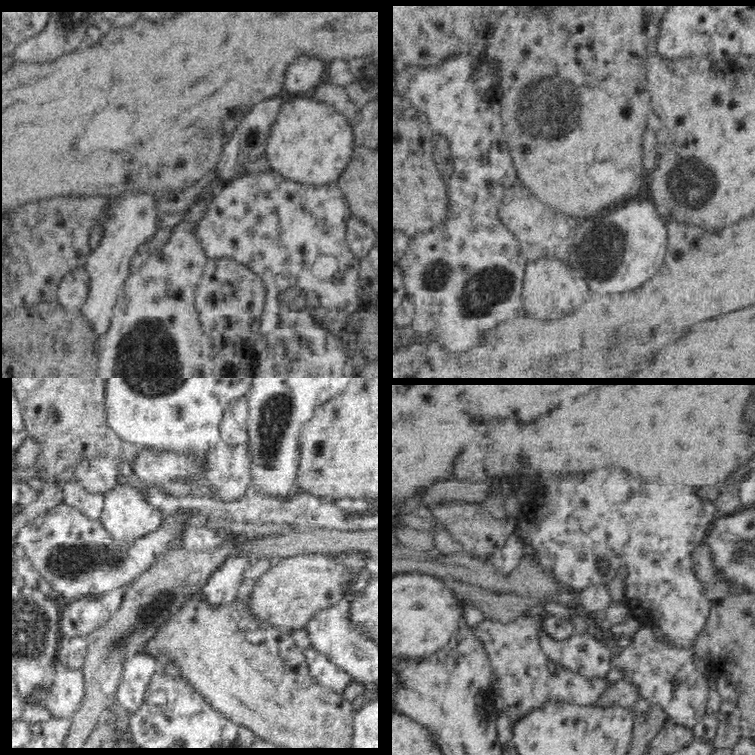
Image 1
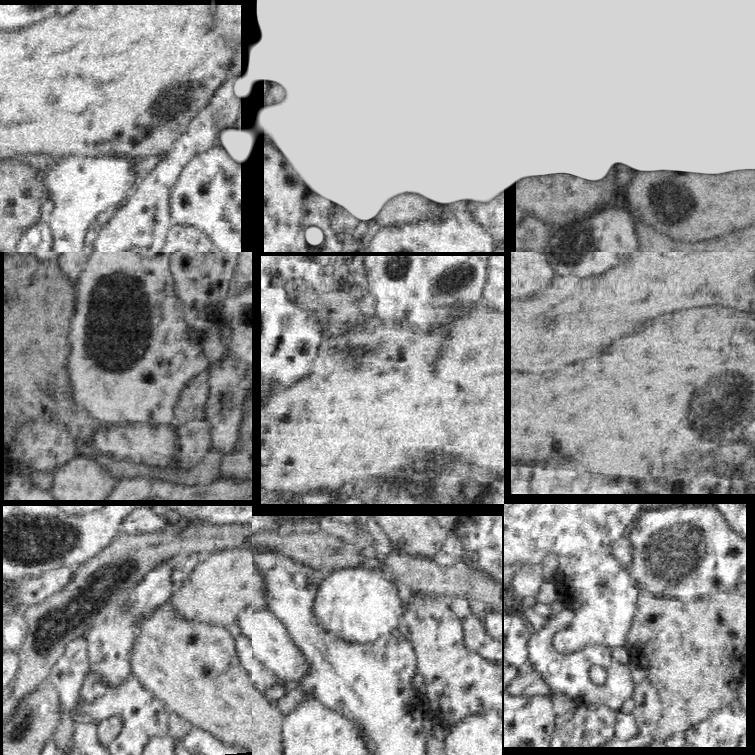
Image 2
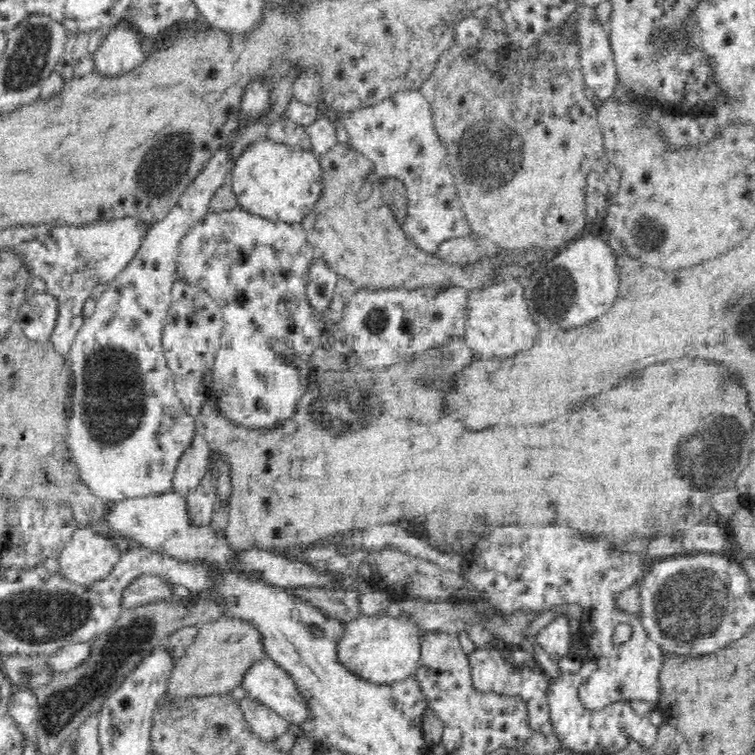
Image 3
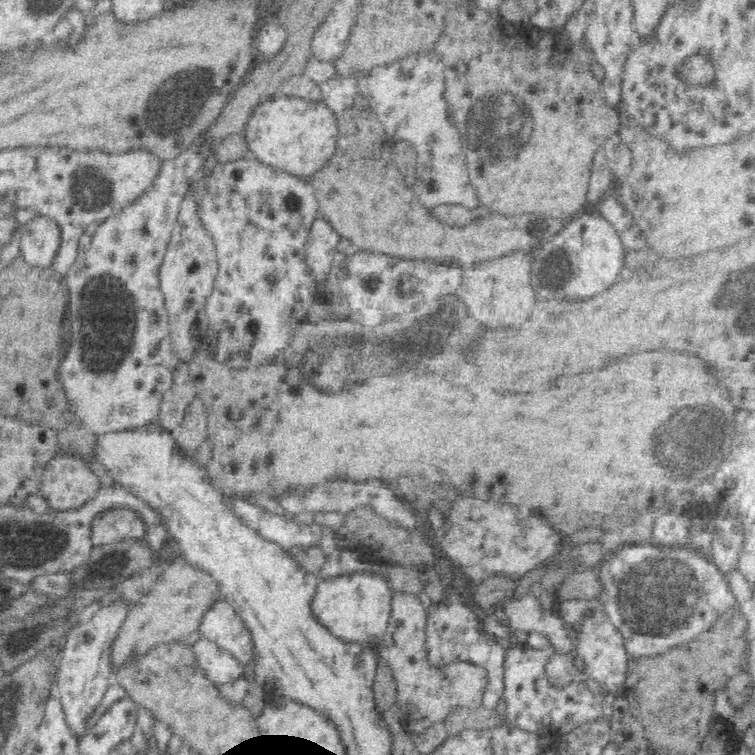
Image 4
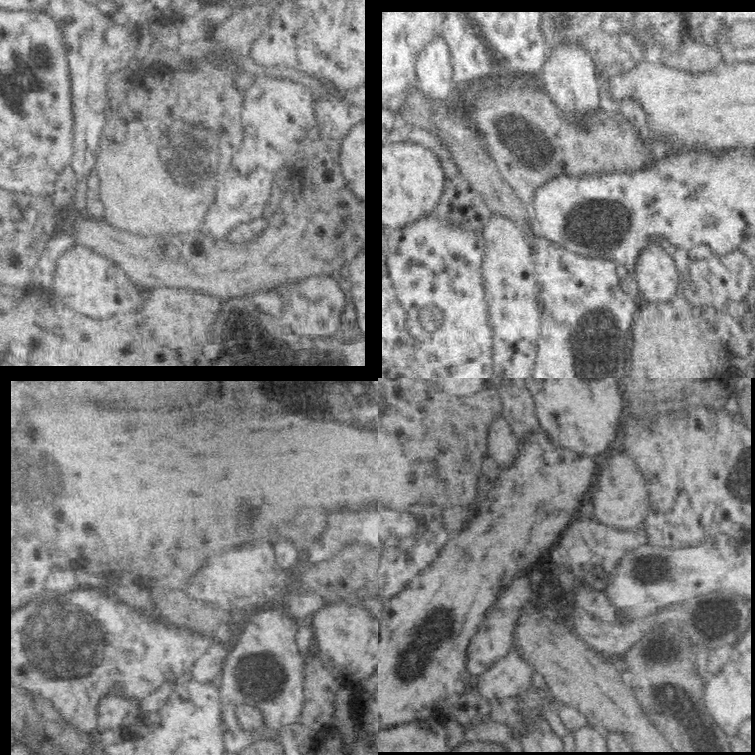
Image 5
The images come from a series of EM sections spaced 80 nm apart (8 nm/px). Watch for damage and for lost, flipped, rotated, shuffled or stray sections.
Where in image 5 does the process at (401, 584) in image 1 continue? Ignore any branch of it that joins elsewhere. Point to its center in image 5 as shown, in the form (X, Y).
(351, 643)

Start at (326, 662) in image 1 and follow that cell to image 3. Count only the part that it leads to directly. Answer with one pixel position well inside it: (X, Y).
(264, 722)

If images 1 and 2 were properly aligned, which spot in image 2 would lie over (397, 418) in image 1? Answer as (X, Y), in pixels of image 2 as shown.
(354, 403)

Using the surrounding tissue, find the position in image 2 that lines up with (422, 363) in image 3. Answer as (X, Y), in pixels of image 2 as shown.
(438, 313)

